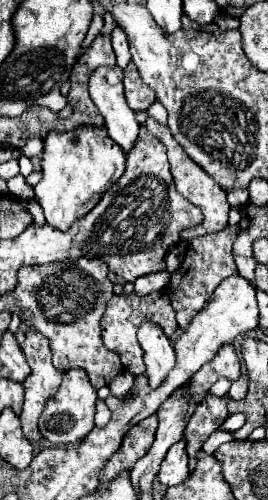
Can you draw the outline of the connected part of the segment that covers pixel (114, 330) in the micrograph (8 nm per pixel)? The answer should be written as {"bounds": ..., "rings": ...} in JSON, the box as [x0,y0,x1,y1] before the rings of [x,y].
{"bounds":[102,290,178,376],"rings":[[[166,290],[150,292],[148,296],[138,296],[136,292],[114,296],[108,302],[108,308],[106,308],[104,320],[102,320],[102,340],[104,340],[106,348],[116,352],[120,356],[124,368],[134,376],[140,376],[140,374],[146,372],[146,364],[142,360],[142,348],[140,348],[140,344],[136,340],[136,332],[144,322],[158,324],[168,338],[174,338],[174,334],[178,330],[178,322],[176,322],[176,312],[174,312],[174,308],[170,304],[170,296],[168,296]]]}

